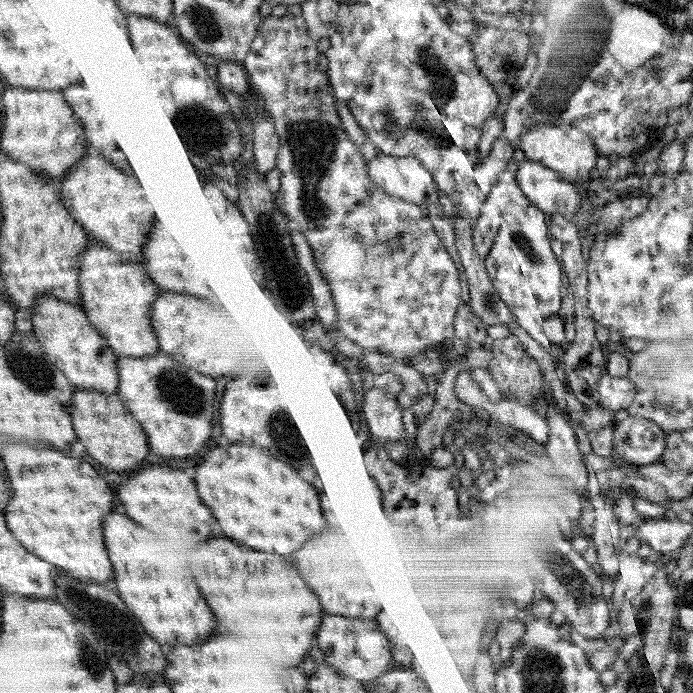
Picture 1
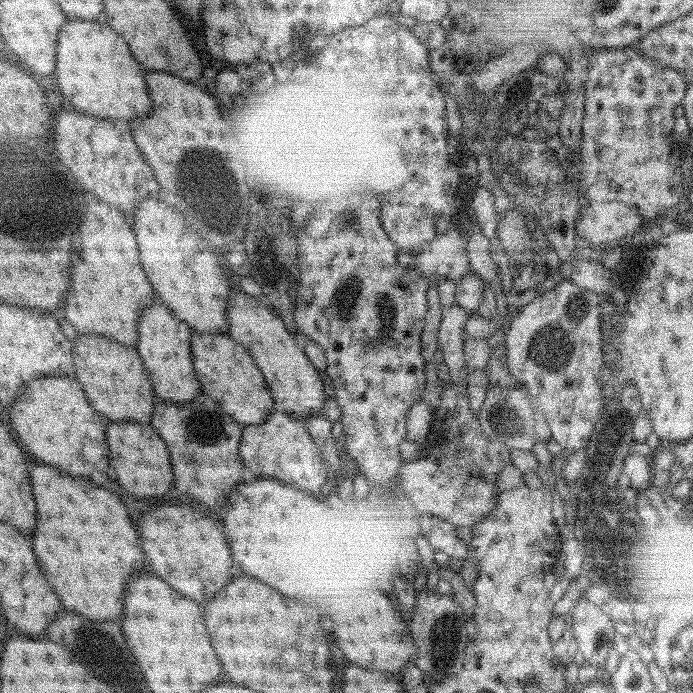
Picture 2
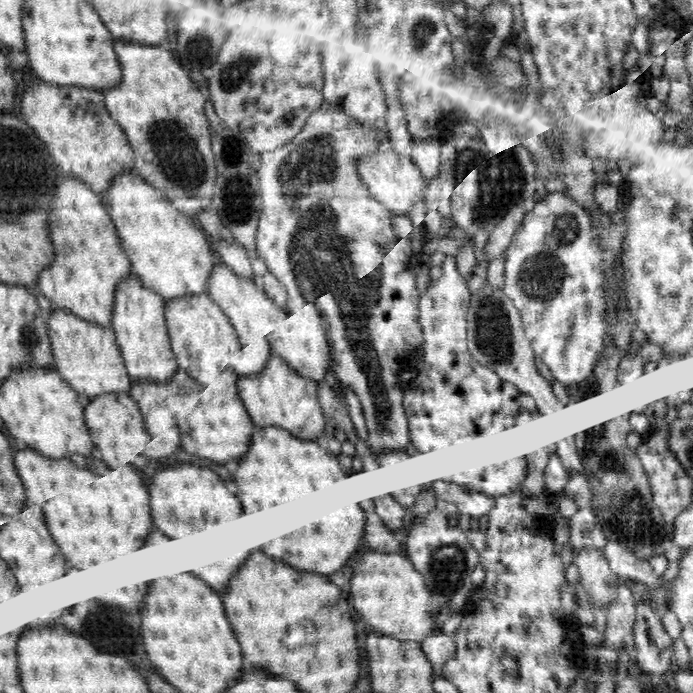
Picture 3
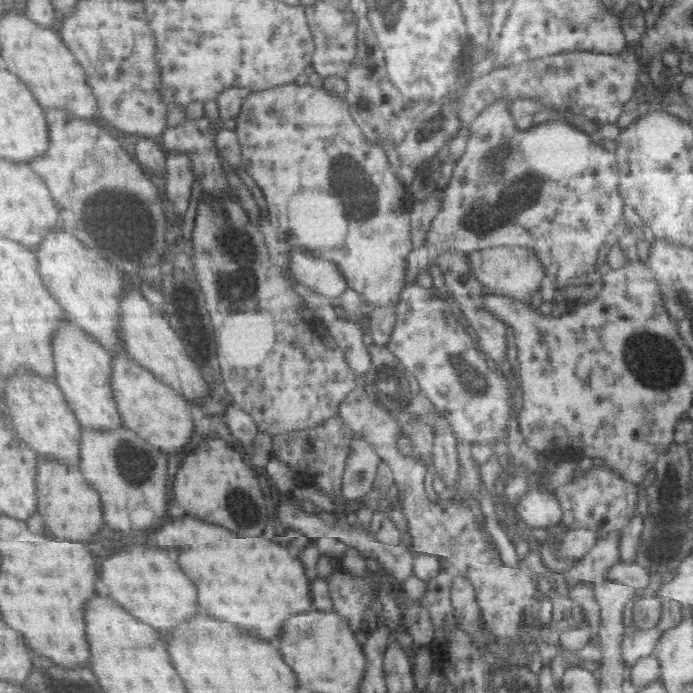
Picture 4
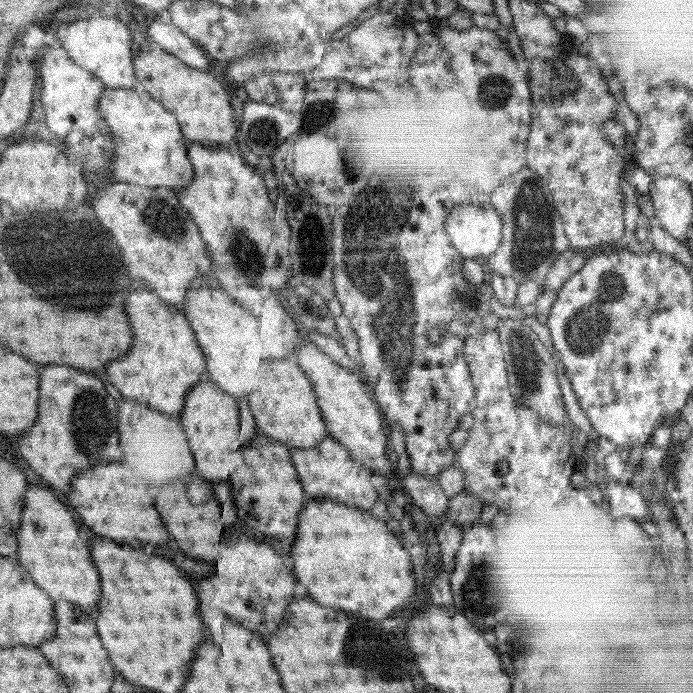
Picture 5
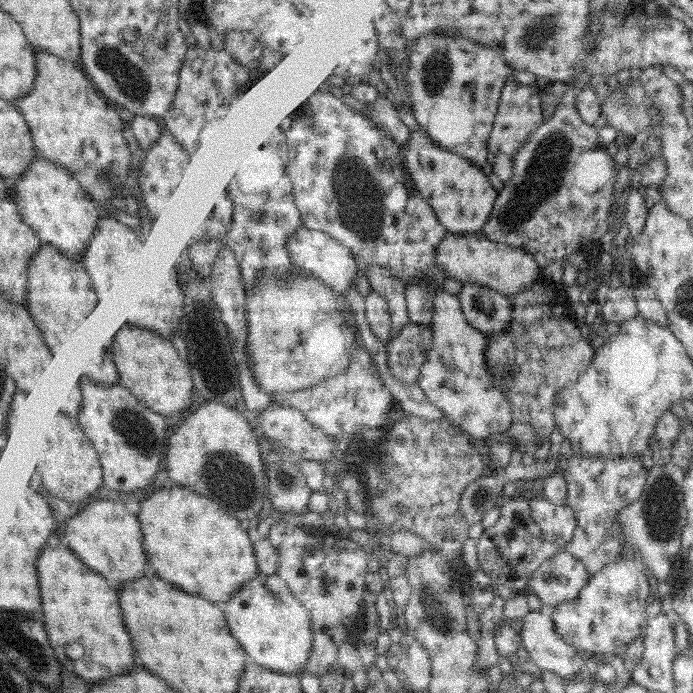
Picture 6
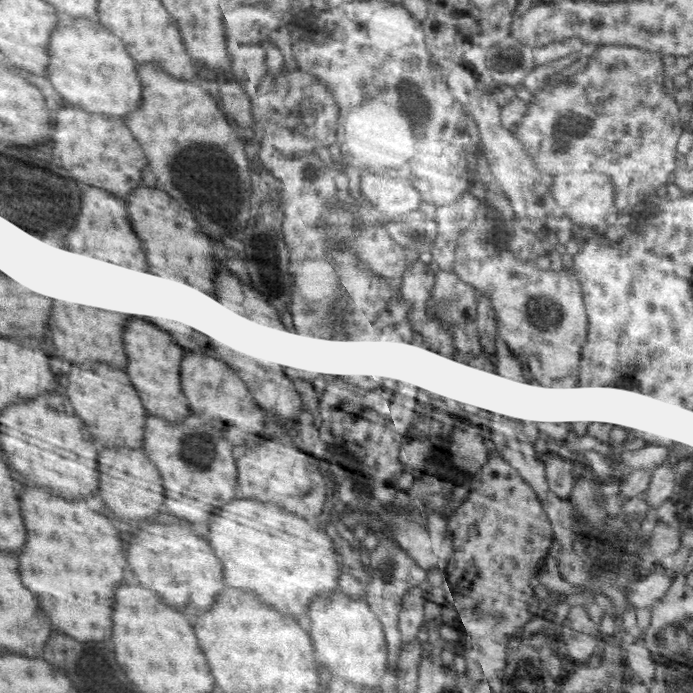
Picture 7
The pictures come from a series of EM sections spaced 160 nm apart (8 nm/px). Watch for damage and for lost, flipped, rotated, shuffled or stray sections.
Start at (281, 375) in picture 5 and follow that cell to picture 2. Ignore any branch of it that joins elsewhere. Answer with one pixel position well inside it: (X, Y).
(227, 371)

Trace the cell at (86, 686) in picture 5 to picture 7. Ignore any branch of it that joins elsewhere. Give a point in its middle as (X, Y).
(16, 621)

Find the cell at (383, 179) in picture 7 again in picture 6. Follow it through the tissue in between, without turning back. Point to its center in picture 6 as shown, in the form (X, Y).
(328, 261)

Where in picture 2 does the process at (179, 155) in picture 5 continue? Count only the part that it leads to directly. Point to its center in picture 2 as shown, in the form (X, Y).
(96, 72)

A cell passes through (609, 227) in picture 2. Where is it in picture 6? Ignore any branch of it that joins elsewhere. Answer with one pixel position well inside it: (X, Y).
(471, 259)

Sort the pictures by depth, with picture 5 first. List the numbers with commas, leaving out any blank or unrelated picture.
5, 3, 2, 7, 4, 1, 6

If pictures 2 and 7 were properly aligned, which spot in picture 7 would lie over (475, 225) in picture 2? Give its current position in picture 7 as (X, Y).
(474, 189)

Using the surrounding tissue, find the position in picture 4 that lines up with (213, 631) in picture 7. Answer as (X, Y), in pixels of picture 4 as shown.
(203, 664)

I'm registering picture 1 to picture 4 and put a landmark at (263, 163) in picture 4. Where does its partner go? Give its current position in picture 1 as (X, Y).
(355, 75)

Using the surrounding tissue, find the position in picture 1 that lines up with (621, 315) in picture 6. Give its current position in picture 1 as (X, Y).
(661, 192)

